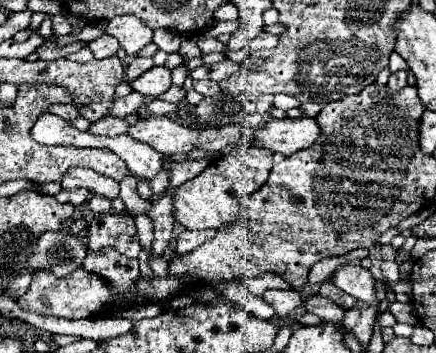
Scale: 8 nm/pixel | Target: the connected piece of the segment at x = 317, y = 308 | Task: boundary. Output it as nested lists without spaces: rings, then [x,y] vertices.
[[[311,295],[305,301],[305,309],[325,321],[343,321],[343,315],[345,315],[341,307],[337,307],[331,299],[321,297],[321,295]]]

